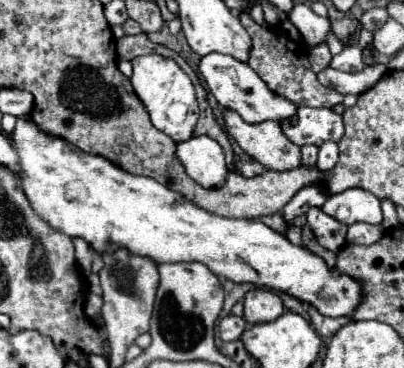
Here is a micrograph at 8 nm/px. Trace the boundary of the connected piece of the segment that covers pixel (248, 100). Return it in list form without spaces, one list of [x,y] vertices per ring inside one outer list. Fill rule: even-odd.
[[[210,53],[206,57],[200,59],[198,71],[202,73],[208,89],[214,93],[214,97],[218,99],[220,107],[236,111],[246,123],[264,123],[264,121],[290,121],[290,125],[296,125],[298,117],[298,105],[278,93],[274,93],[260,77],[254,69],[250,69],[248,65],[242,65],[240,61],[234,61],[234,57],[226,57],[222,53]]]

